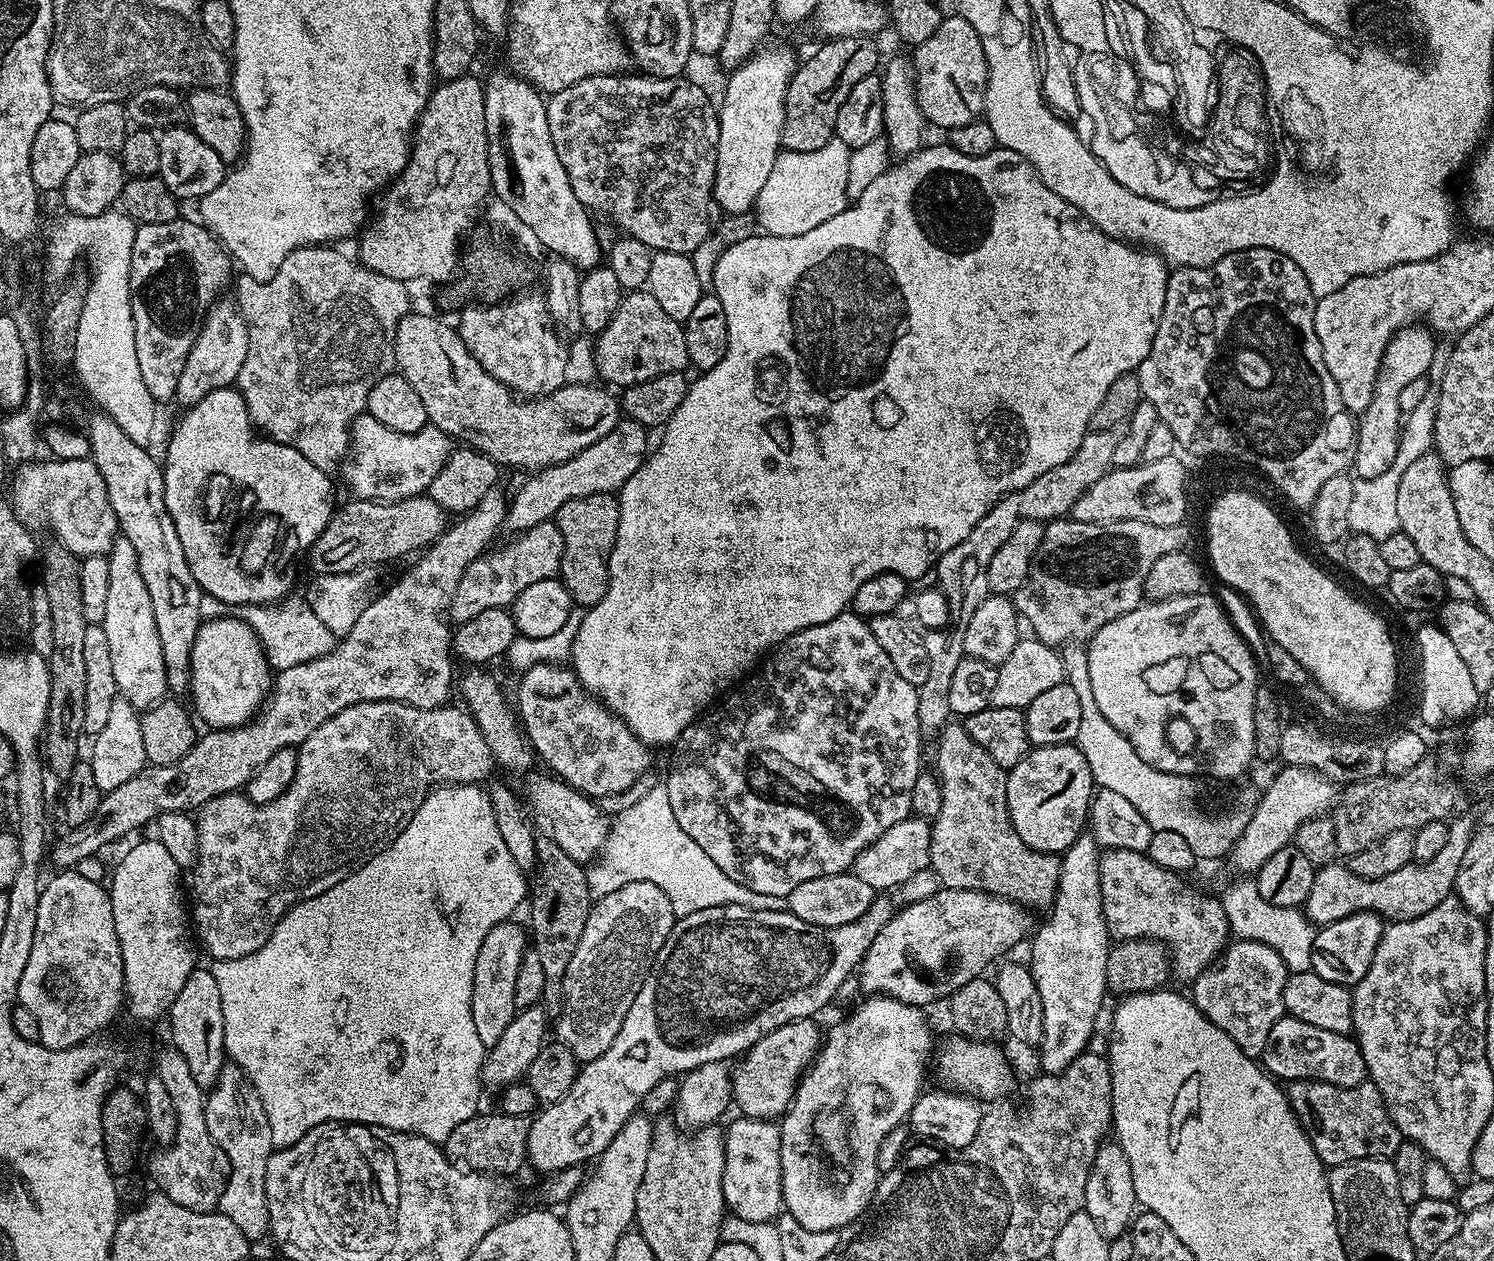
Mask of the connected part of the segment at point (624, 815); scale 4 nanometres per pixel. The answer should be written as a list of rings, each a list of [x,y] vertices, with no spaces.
[[[662,786],[651,790],[646,798],[639,799],[634,806],[630,806],[629,809],[622,810],[614,816],[599,856],[587,865],[586,871],[588,888],[596,898],[614,894],[614,890],[622,890],[622,886],[626,886],[630,882],[654,882],[654,886],[658,886],[670,898],[670,906],[675,910],[677,917],[689,916],[698,910],[727,904],[737,904],[754,910],[770,910],[771,912],[783,912],[786,908],[785,897],[758,894],[758,890],[750,890],[746,886],[726,878],[726,874],[722,874],[722,870],[718,870],[718,866],[710,858],[710,854],[706,854],[706,850],[702,850],[702,846],[698,846],[698,842],[694,842],[694,838],[690,838],[690,834],[686,834],[686,830],[682,830],[682,826],[678,826],[678,818],[674,818],[674,810],[670,806],[670,794]]]

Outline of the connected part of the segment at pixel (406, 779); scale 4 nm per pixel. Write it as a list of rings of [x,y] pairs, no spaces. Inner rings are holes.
[[[363,700],[334,714],[334,718],[322,722],[322,726],[318,726],[318,730],[314,730],[314,734],[310,734],[310,738],[306,738],[306,742],[299,745],[300,761],[298,770],[294,774],[294,782],[290,782],[290,786],[274,802],[256,804],[253,800],[249,800],[247,795],[240,792],[227,792],[225,796],[215,796],[213,800],[199,808],[195,822],[200,849],[196,855],[194,871],[191,873],[191,875],[193,874],[192,892],[196,895],[196,901],[193,904],[191,901],[190,904],[190,920],[194,925],[195,935],[198,940],[198,935],[200,935],[200,940],[204,943],[205,950],[212,955],[213,961],[237,960],[246,954],[254,954],[254,950],[266,946],[274,926],[295,906],[296,901],[314,898],[318,894],[330,890],[330,886],[342,882],[342,878],[355,872],[370,857],[377,856],[382,850],[386,850],[386,846],[401,839],[410,818],[414,818],[418,806],[422,806],[422,802],[428,797],[437,782],[479,785],[489,779],[487,776],[491,774],[492,768],[494,769],[494,759],[490,746],[486,744],[486,738],[482,738],[478,726],[463,707],[452,707],[419,708],[405,704],[402,700]]]

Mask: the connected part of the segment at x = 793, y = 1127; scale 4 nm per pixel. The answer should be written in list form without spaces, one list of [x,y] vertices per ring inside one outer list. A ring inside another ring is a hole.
[[[872,994],[867,997],[868,1001],[865,1004],[860,1004],[852,1013],[849,1014],[845,1020],[840,1020],[832,1029],[827,1029],[826,1035],[823,1037],[820,1050],[816,1053],[816,1059],[812,1061],[807,1072],[800,1077],[800,1084],[796,1088],[796,1094],[792,1098],[792,1104],[788,1107],[788,1111],[784,1113],[782,1119],[779,1121],[780,1126],[780,1157],[782,1158],[782,1194],[784,1195],[784,1208],[786,1212],[796,1218],[798,1222],[807,1228],[807,1230],[812,1231],[837,1231],[843,1230],[856,1223],[857,1220],[863,1217],[864,1213],[869,1211],[872,1195],[878,1191],[878,1185],[880,1183],[880,1177],[882,1175],[880,1168],[878,1167],[878,1158],[876,1155],[880,1153],[880,1143],[886,1138],[886,1134],[890,1134],[890,1130],[901,1127],[908,1119],[908,1113],[911,1112],[914,1102],[920,1097],[922,1089],[925,1087],[924,1084],[924,1071],[927,1070],[928,1064],[930,1068],[930,1061],[934,1056],[934,1044],[932,1048],[932,1028],[928,1025],[928,1020],[924,1017],[925,1009],[923,1007],[917,1006],[915,1004],[907,1004],[906,1002],[898,1002],[894,998],[889,996],[882,996],[879,994]]]

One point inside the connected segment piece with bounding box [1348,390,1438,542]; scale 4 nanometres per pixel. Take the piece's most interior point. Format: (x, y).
(1374, 511)

